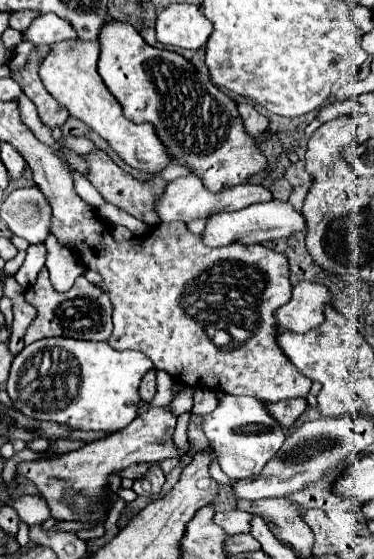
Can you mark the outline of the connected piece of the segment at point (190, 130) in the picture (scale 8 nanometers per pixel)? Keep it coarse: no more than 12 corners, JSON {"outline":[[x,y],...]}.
{"outline":[[108,19],[98,73],[210,191],[268,167],[236,103]]}

